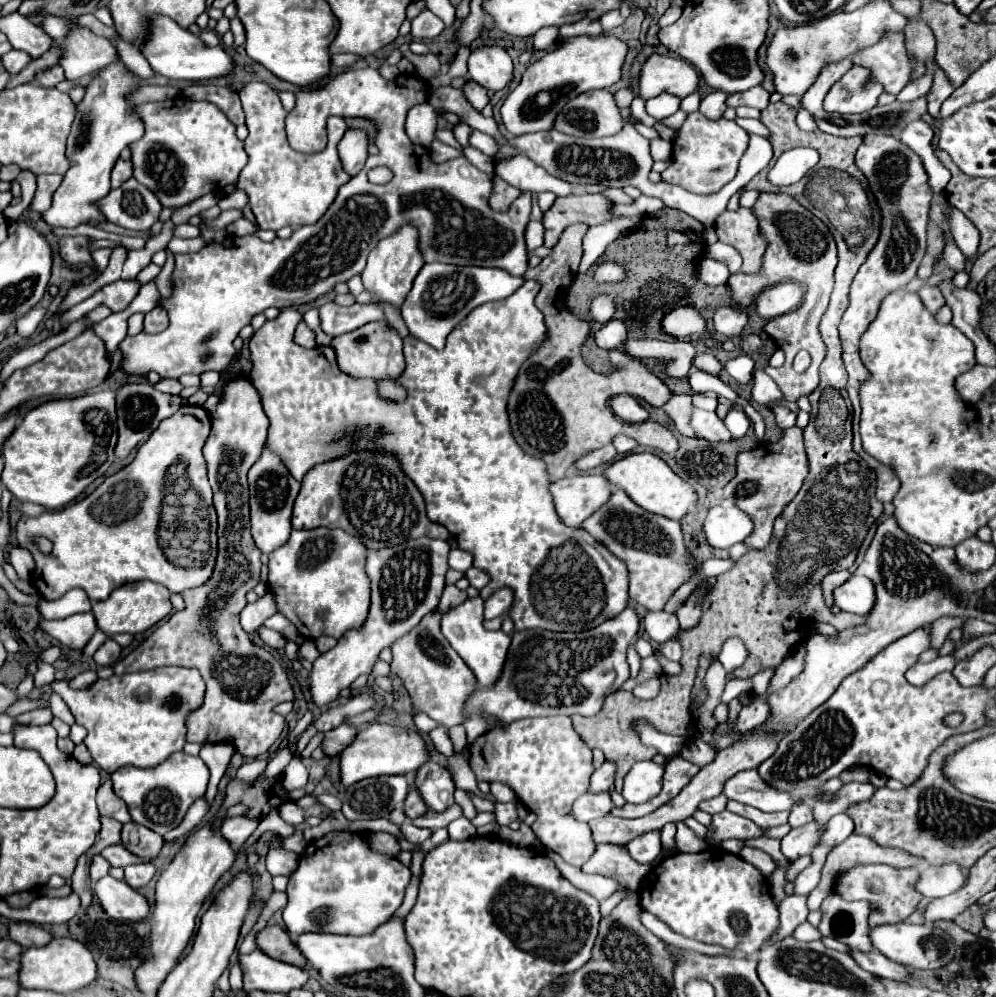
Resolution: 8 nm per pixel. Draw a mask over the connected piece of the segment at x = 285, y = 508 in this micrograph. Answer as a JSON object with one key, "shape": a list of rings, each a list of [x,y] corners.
{"shape":[[[264,448],[260,460],[248,472],[248,486],[250,486],[250,524],[252,524],[252,538],[262,554],[272,554],[276,548],[284,546],[290,536],[290,516],[292,504],[298,496],[300,482],[296,482],[278,454]]]}

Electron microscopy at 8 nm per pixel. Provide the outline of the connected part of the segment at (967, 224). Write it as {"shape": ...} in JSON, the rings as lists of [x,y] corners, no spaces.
{"shape":[[[944,202],[944,204],[946,204],[950,232],[958,244],[958,248],[962,250],[964,256],[976,260],[976,250],[978,250],[978,242],[980,242],[980,234],[976,230],[976,226],[964,216],[964,212],[956,210],[950,202]]]}

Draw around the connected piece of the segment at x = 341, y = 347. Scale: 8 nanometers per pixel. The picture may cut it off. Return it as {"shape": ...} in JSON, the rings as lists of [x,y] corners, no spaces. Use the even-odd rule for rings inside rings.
{"shape":[[[384,320],[382,322],[370,322],[362,328],[336,336],[332,340],[332,348],[338,356],[338,366],[342,372],[354,376],[354,378],[376,378],[380,384],[382,396],[388,396],[390,400],[404,400],[406,392],[402,386],[394,382],[394,378],[400,376],[404,370],[404,356],[402,356],[402,338],[394,328],[390,328]]]}

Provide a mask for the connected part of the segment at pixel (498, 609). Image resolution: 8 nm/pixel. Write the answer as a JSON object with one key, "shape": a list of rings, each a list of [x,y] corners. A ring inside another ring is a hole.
{"shape":[[[500,588],[500,590],[496,590],[488,600],[484,600],[484,618],[502,616],[512,606],[512,600],[514,600],[512,588]]]}

